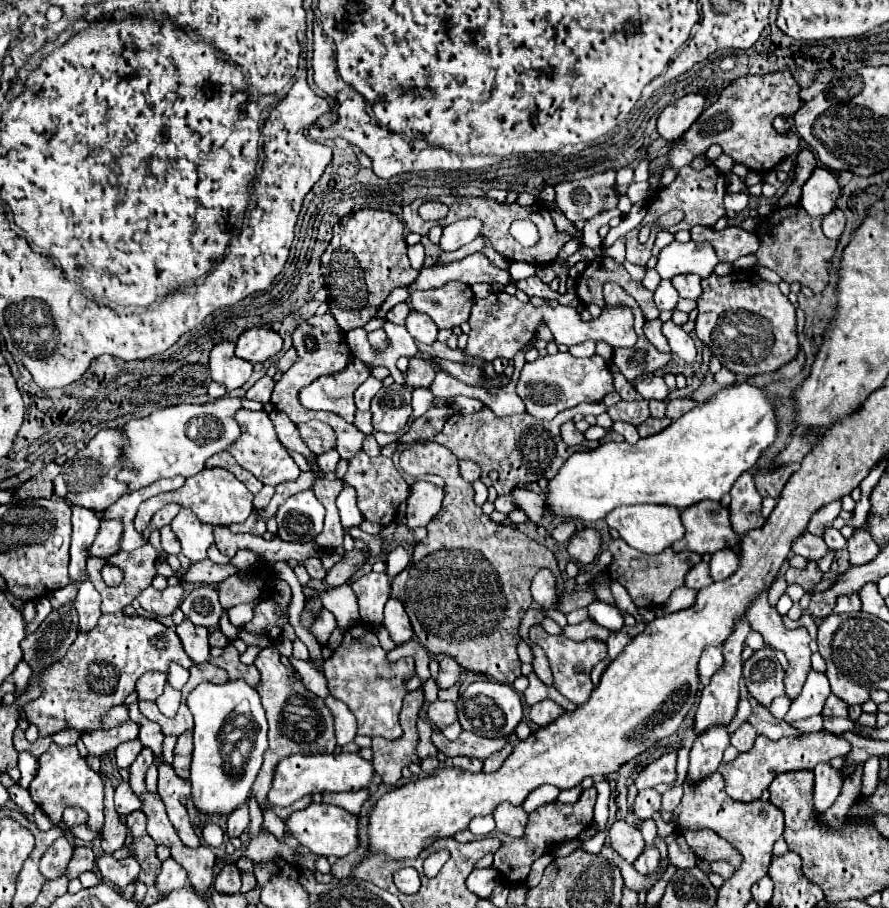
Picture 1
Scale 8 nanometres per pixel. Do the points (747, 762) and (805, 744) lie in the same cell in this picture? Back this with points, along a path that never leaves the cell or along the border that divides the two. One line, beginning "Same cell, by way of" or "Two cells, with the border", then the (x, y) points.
Same cell, by way of (776, 757)

